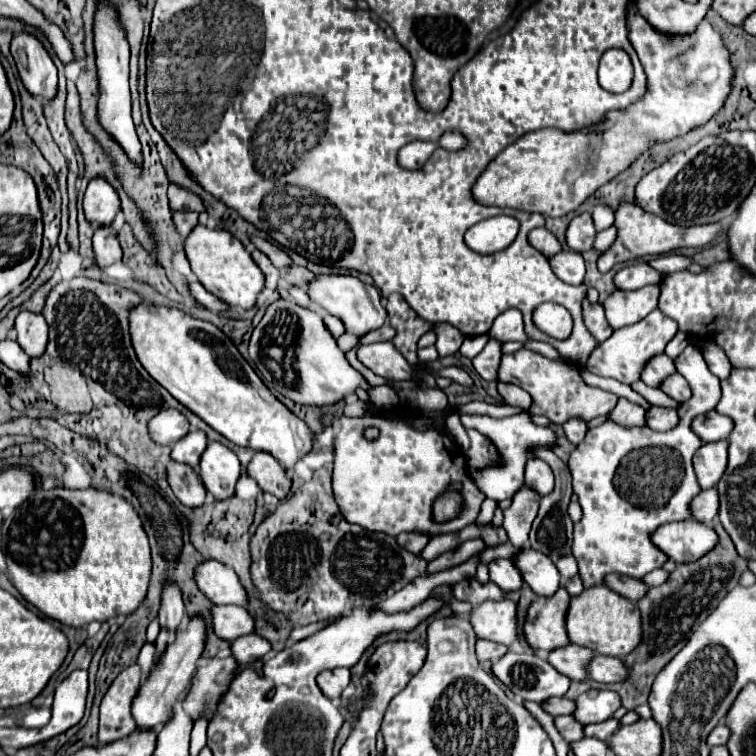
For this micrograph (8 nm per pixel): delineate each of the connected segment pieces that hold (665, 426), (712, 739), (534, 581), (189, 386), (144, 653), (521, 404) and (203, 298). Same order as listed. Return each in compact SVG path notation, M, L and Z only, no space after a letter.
M650 406L646 410L646 426L658 432L670 430L672 426L676 426L676 410L664 406Z
M720 724L720 726L716 726L716 730L710 732L710 736L708 736L708 746L712 748L712 746L726 744L728 738L730 738L730 730L728 730L724 724Z
M532 546L522 548L514 554L514 564L526 586L530 586L538 596L552 596L560 588L558 568L550 558L534 550Z
M140 304L130 312L130 334L132 334L136 356L140 358L142 366L148 370L148 374L160 386L164 386L180 404L184 404L198 418L202 418L210 428L214 428L218 434L222 434L236 446L268 452L286 470L292 470L296 466L296 462L312 450L314 432L310 430L310 426L304 420L300 420L298 416L294 416L266 388L266 384L258 378L258 374L252 370L252 366L242 358L242 354L238 352L234 342L214 324L196 320L178 308Z
M146 642L138 656L144 678L149 675L154 666L155 644Z
M498 384L498 392L504 400L504 404L508 406L516 406L522 410L528 410L532 404L532 398L528 398L528 394L520 388L520 386L512 386L512 384Z
M190 282L190 292L192 292L192 296L204 306L204 308L208 308L208 310L212 310L212 312L224 312L228 306L226 304L222 304L214 294L210 294L200 282Z

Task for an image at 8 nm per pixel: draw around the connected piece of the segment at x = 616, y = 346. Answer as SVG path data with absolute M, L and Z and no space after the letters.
M654 310L644 320L636 322L632 326L616 330L606 342L598 344L594 348L594 352L590 354L590 358L586 362L586 368L592 374L608 376L608 378L616 378L616 380L620 380L624 384L632 384L632 382L636 382L640 378L640 370L642 370L644 362L648 362L648 358L664 352L666 344L672 340L672 336L676 332L678 332L676 322L672 322L672 318L664 316L660 310Z

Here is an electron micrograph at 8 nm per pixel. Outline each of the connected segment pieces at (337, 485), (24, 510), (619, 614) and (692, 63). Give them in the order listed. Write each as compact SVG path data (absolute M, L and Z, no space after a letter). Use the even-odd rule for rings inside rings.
M378 414L366 418L340 418L342 430L334 438L334 474L332 488L340 510L348 522L356 522L366 530L376 530L384 534L398 536L400 532L426 532L430 536L462 530L468 522L474 522L480 504L486 498L466 476L464 452L452 442L452 438L442 432L440 426L418 432L406 422L392 422L380 418ZM368 428L380 430L376 440L366 440L364 432ZM452 482L462 482L462 512L446 522L434 520L434 500Z
M36 488L36 492L14 510L2 526L2 552L8 564L10 582L26 602L36 606L50 620L82 628L90 622L106 622L112 616L132 614L146 598L150 582L150 546L136 510L120 496L102 490Z
M592 586L570 598L566 612L566 632L572 644L590 648L596 654L622 658L622 654L628 654L628 650L634 650L636 642L640 642L640 614L636 604L612 592L608 586Z
M628 12L628 28L628 38L648 76L648 94L626 110L610 112L602 124L590 130L566 134L556 128L544 128L524 134L512 146L504 148L476 178L472 186L476 202L538 212L552 218L564 216L576 210L598 186L626 170L656 140L684 136L716 114L728 96L732 66L720 34L706 20L692 36L664 38L638 12ZM594 130L608 132L608 140L604 140L600 152L592 154L588 134Z

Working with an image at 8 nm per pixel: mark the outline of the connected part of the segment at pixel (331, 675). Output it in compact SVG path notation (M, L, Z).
M334 668L326 670L318 676L318 686L330 700L340 698L344 688L350 684L350 670L348 668Z

